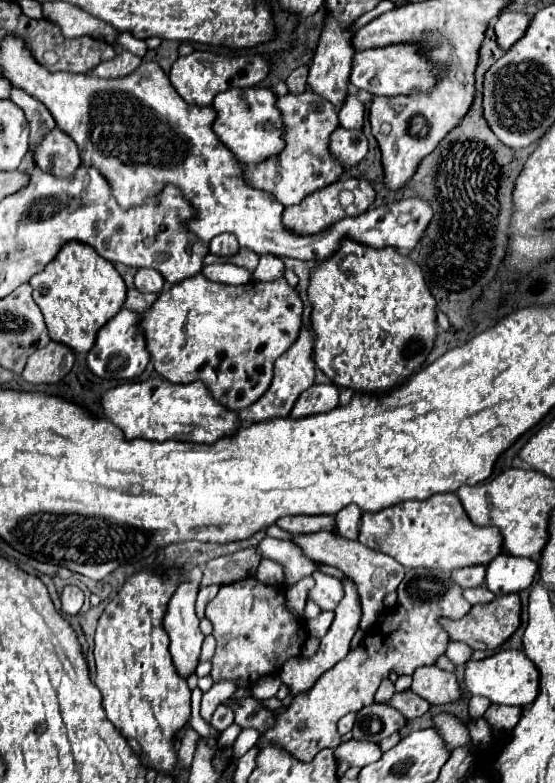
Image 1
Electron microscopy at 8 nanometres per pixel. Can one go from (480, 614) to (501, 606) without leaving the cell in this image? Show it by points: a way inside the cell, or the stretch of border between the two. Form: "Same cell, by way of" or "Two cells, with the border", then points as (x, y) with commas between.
Same cell, by way of (490, 608)

